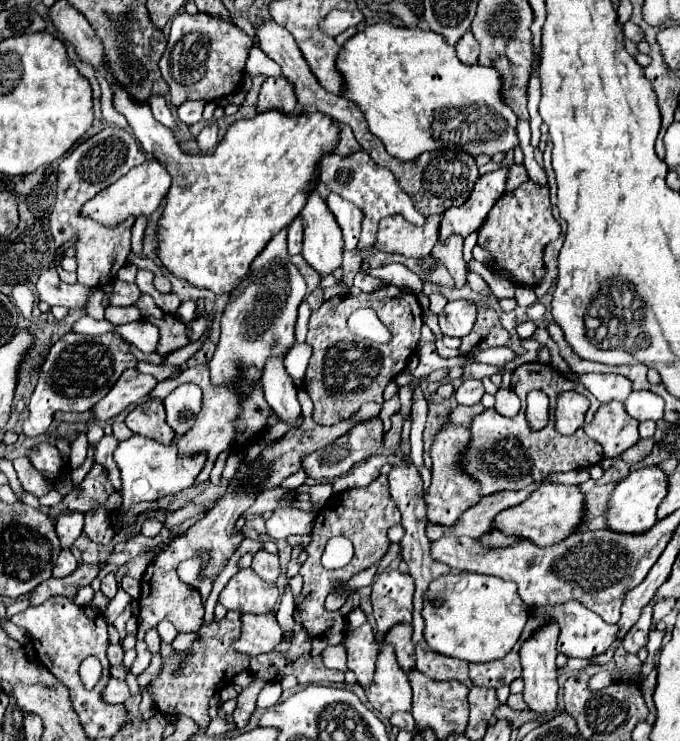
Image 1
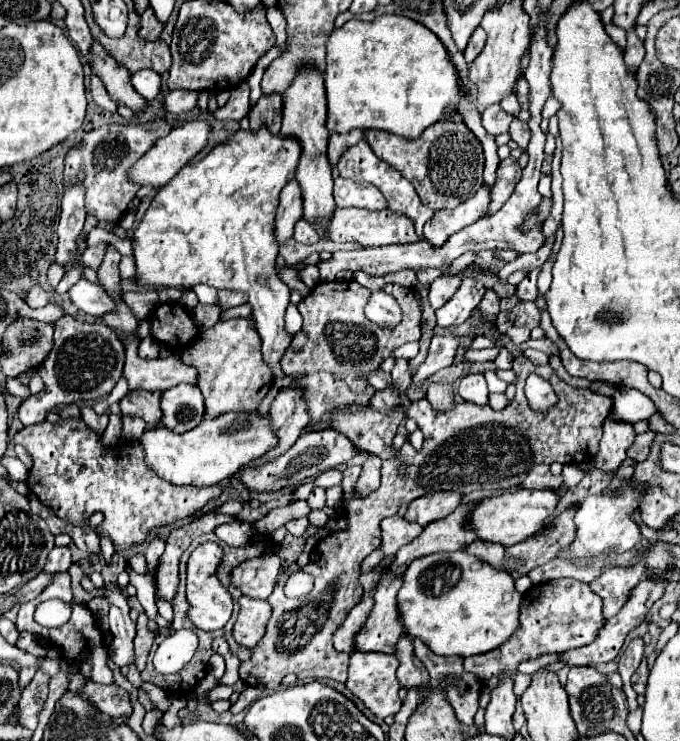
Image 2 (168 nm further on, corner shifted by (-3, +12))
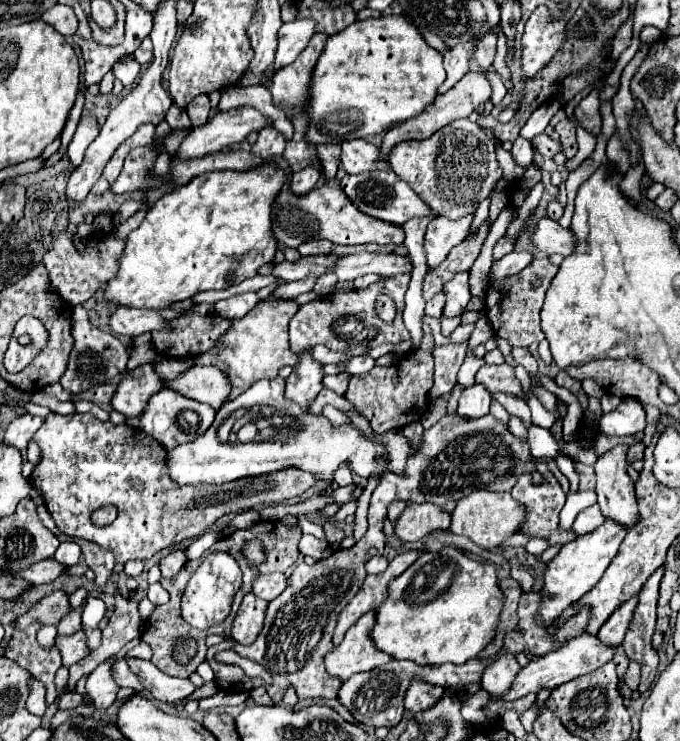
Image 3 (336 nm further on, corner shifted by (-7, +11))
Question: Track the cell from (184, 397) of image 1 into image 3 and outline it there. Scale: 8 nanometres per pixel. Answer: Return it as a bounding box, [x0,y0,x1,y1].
[140,387,216,451]

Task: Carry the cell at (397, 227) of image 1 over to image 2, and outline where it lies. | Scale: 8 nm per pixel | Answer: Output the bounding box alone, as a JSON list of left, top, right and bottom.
[330,208,418,246]

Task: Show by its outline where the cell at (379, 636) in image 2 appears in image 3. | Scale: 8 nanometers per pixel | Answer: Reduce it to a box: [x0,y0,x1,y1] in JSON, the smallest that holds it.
[324,611,392,681]

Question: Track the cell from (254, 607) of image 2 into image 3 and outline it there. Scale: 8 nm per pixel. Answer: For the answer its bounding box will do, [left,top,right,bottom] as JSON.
[232,593,266,645]

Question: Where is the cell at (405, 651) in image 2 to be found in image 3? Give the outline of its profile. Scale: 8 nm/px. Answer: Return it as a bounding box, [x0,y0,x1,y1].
[404,681,444,717]

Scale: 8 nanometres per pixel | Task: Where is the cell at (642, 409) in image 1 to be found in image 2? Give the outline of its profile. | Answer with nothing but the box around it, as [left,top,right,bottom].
[612,388,658,422]

